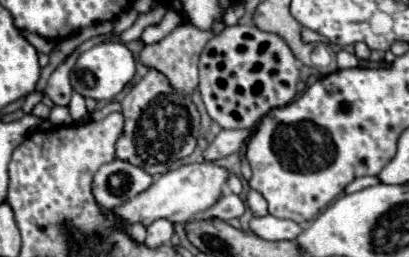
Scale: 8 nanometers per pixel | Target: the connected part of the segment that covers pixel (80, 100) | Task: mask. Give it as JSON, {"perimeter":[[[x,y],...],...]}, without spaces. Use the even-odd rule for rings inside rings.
{"perimeter":[[[72,92],[72,100],[68,104],[70,114],[74,120],[80,120],[82,116],[86,116],[86,106],[84,106],[84,96],[80,96],[78,92]]]}

